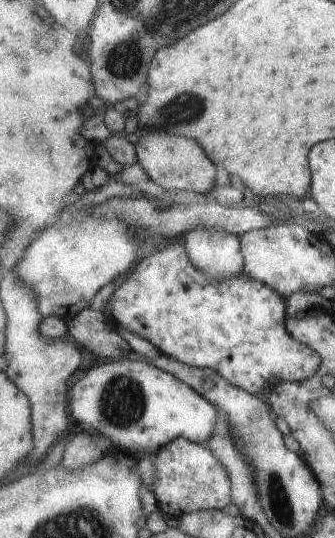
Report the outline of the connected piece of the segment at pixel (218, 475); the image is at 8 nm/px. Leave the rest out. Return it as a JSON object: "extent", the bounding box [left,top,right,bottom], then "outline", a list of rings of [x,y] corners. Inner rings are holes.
{"extent":[150,437,230,519],"outline":[[[179,437],[150,453],[157,480],[154,496],[164,515],[179,519],[182,514],[221,510],[230,505],[230,479],[220,458],[208,447]]]}

